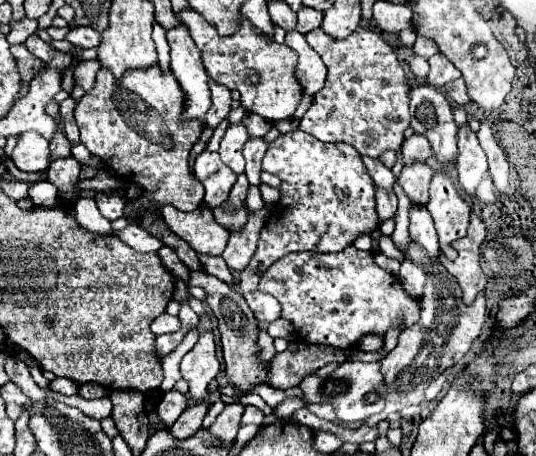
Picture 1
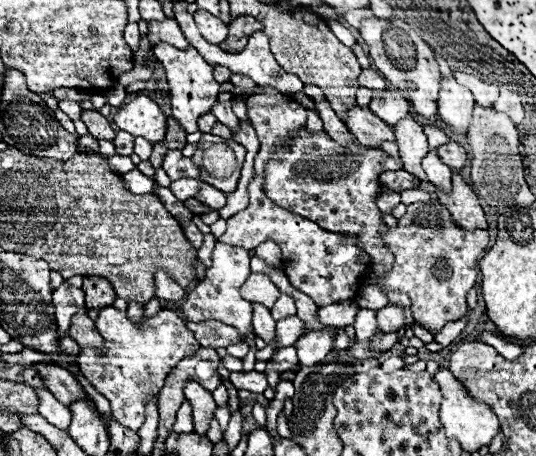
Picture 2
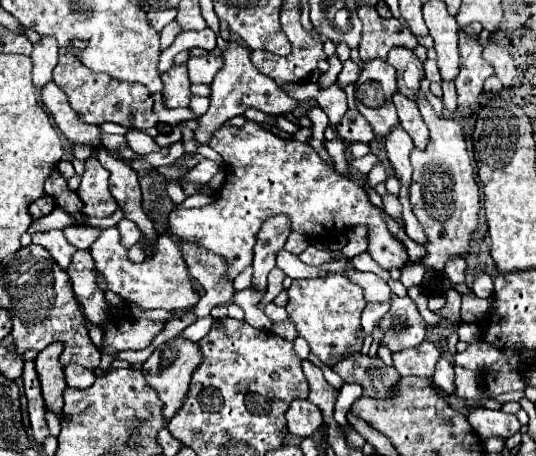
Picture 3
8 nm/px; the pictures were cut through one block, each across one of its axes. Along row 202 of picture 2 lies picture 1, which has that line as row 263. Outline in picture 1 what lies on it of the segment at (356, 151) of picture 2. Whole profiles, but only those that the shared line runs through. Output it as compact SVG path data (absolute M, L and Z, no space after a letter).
M348 246L346 250L336 254L322 254L322 252L288 254L264 272L260 280L260 290L266 294L272 294L280 302L282 318L294 324L298 338L312 344L324 344L324 346L342 348L342 350L352 348L366 334L384 336L386 330L392 326L392 322L398 318L402 318L406 326L412 326L420 318L420 300L410 298L402 290L400 280L384 272L374 262L372 252L362 252L362 250L356 250L354 246Z

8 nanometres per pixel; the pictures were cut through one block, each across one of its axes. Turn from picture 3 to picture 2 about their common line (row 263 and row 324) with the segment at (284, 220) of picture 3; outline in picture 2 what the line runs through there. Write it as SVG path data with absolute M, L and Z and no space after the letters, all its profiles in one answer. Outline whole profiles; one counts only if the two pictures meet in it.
M252 304L252 308L254 308L254 318L252 318L254 334L262 338L266 344L272 344L276 340L276 322L270 310L264 308L262 304Z

